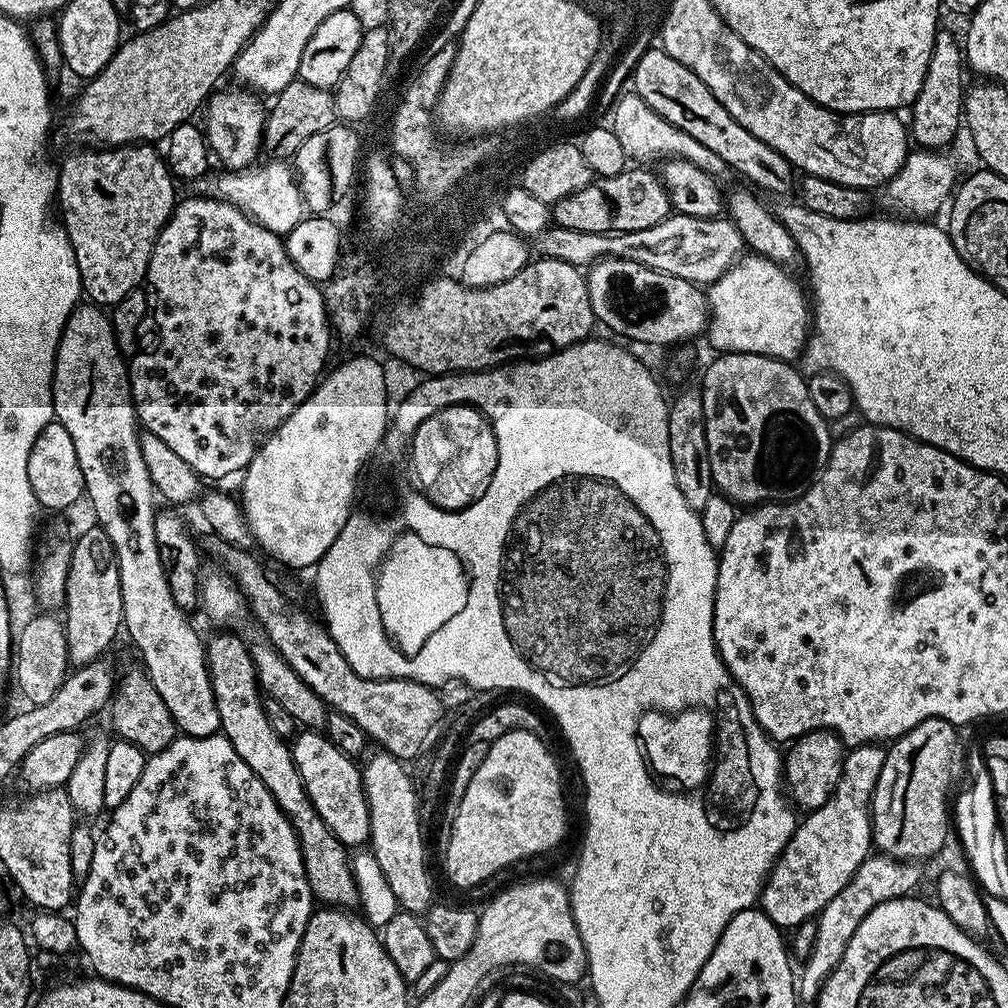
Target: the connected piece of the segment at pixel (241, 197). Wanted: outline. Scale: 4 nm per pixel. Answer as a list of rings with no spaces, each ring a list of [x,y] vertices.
[[[275,158],[261,163],[259,166],[243,170],[224,170],[221,176],[209,174],[201,179],[191,181],[193,193],[205,196],[215,196],[218,200],[230,202],[236,208],[241,208],[251,220],[257,220],[263,228],[270,230],[275,236],[287,237],[298,222],[306,218],[306,207],[300,183],[291,163]]]

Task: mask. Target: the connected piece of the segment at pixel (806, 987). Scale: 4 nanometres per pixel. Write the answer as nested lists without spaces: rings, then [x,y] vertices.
[[[869,854],[862,866],[854,870],[854,878],[850,878],[850,882],[846,882],[846,886],[838,890],[830,902],[826,902],[819,916],[815,917],[816,937],[810,954],[803,957],[804,969],[798,972],[796,994],[803,1003],[805,1000],[808,1006],[815,1005],[822,986],[828,981],[828,975],[838,966],[842,954],[846,954],[846,946],[850,938],[854,938],[854,930],[858,930],[862,918],[866,918],[874,906],[882,906],[882,902],[910,896],[917,891],[915,888],[920,884],[920,868],[921,865],[916,862],[895,860],[893,856],[883,854]]]

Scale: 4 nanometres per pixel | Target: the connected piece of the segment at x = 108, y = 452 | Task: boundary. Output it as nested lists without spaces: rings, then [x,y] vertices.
[[[77,304],[62,330],[56,365],[52,371],[52,410],[55,423],[66,426],[74,442],[74,450],[78,450],[78,466],[82,470],[86,500],[92,503],[96,511],[95,523],[114,542],[118,572],[122,578],[123,631],[126,636],[128,632],[133,646],[140,651],[144,659],[143,667],[154,689],[169,707],[177,729],[183,735],[198,738],[217,735],[220,732],[220,715],[208,673],[206,644],[203,639],[200,641],[195,626],[188,621],[189,615],[175,604],[162,558],[159,557],[155,541],[158,504],[152,501],[154,489],[150,482],[150,470],[146,470],[146,462],[142,462],[136,406],[132,403],[132,387],[128,381],[128,364],[125,353],[121,352],[114,338],[109,313],[99,304]]]

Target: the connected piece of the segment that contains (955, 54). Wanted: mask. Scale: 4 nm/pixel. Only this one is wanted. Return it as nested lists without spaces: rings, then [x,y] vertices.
[[[945,30],[937,31],[934,38],[934,50],[930,54],[930,66],[926,68],[926,79],[922,82],[922,90],[918,90],[918,98],[910,105],[910,136],[916,140],[921,149],[944,150],[947,144],[962,132],[964,115],[964,98],[966,83],[966,61],[961,41],[956,41]]]

